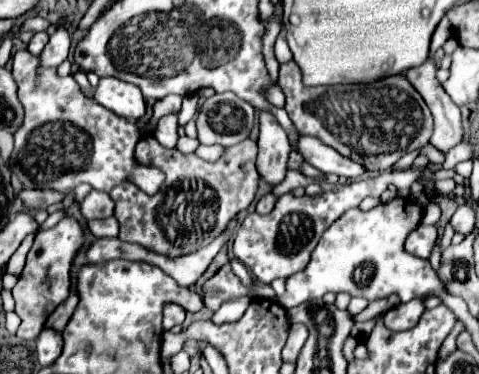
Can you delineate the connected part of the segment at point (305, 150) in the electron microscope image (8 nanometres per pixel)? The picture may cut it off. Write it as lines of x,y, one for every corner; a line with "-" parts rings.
300,136
298,150
304,156
304,160
308,164
312,164
314,168
318,168
320,172
326,172
326,174
332,172
332,174
344,176
348,180
356,180
366,174
366,168
362,168
358,162
338,154
334,148
318,142
316,138

